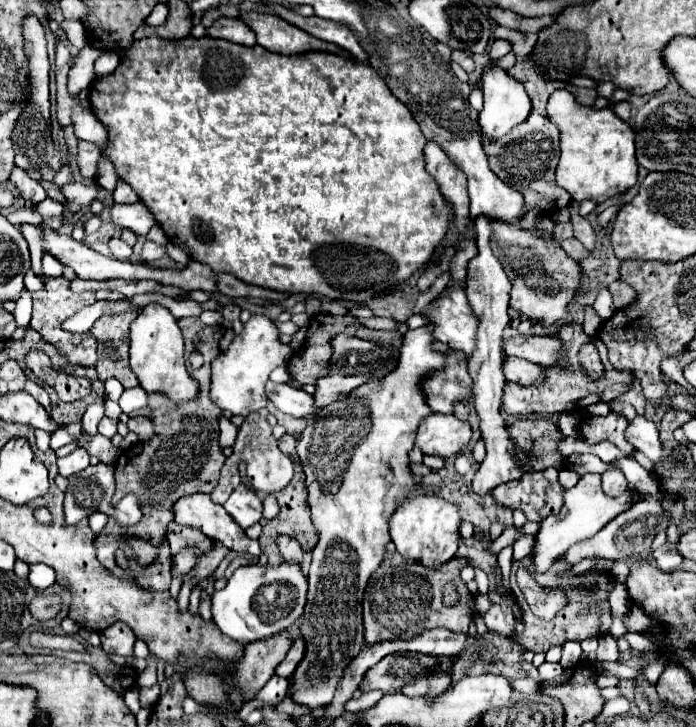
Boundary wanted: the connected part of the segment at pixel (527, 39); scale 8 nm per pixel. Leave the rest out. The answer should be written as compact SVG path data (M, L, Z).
M504 26L494 28L494 36L496 38L508 38L514 46L514 54L522 60L528 58L528 54L534 50L534 44L536 44L536 34L522 34L522 32L504 28Z

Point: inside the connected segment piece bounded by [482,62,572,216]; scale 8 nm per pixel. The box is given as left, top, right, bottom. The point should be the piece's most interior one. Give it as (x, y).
(526, 158)

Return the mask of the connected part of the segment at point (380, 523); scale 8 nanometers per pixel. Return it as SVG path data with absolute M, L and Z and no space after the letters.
M432 326L408 330L404 334L400 362L392 374L382 380L366 382L358 386L346 400L332 402L330 406L320 408L318 414L306 420L306 430L302 432L302 440L296 450L302 460L302 468L306 474L306 490L308 504L312 510L312 522L320 532L320 540L312 550L312 564L308 574L308 602L302 616L300 634L306 640L306 656L292 674L296 680L288 692L288 696L304 704L312 710L318 706L326 706L334 698L336 684L350 664L350 660L364 646L364 628L362 628L362 594L366 582L372 572L380 566L386 554L386 544L390 542L388 534L388 518L392 510L396 510L398 500L410 496L414 488L414 480L410 476L410 460L408 450L414 446L414 436L418 424L424 416L430 414L422 392L420 382L430 370L444 368L444 354L432 352Z

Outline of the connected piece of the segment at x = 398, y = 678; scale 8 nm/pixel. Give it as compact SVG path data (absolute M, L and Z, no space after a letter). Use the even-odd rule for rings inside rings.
M396 652L386 658L382 658L378 664L374 664L360 682L360 690L382 690L382 692L400 692L404 684L412 678L420 678L422 672L426 672L430 666L440 664L434 656L424 656L416 652Z

